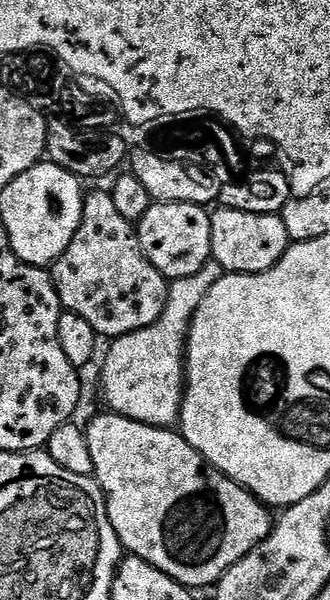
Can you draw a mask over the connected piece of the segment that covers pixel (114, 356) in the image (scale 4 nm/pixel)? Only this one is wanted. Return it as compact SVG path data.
M211 260L194 276L175 279L169 285L166 308L162 316L150 328L142 328L138 332L130 332L121 338L111 339L108 351L104 354L104 367L100 370L100 386L104 389L104 398L108 401L107 409L114 414L121 414L130 420L138 420L142 424L172 428L179 423L180 409L184 399L184 356L188 344L188 329L192 316L202 304L206 292L212 285L223 278L225 271L218 263Z

